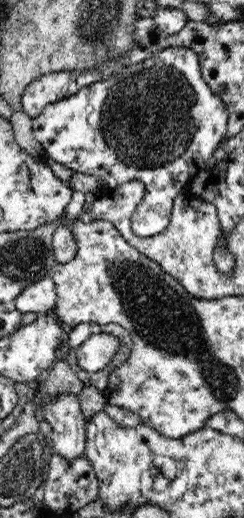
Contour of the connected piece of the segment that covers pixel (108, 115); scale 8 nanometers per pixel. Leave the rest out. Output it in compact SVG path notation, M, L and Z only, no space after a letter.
M177 46L172 48L165 48L152 54L148 59L141 64L131 64L123 66L120 71L113 74L107 79L92 83L87 87L82 87L77 93L60 99L59 101L50 103L43 108L43 111L32 118L32 128L35 141L41 145L45 151L47 158L61 163L61 165L71 169L73 172L83 173L86 175L93 175L102 178L111 188L123 185L134 180L141 181L145 184L145 197L136 208L136 211L131 217L132 229L138 237L152 237L165 231L169 226L171 211L173 211L173 203L175 199L185 193L187 187L190 185L192 178L203 171L203 167L207 164L207 160L211 154L219 147L228 126L228 111L225 102L221 100L217 94L206 84L202 77L200 70L199 56L195 50L189 47Z

